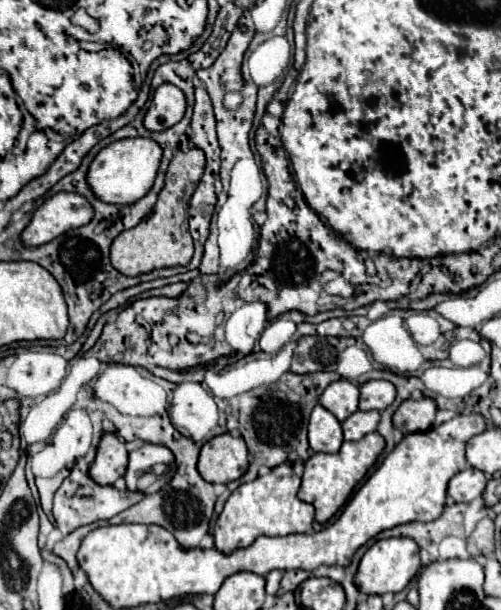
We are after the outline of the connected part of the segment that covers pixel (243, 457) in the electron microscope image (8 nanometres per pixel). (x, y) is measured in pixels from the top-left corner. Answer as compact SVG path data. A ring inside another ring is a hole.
M220 434L208 440L200 450L198 472L206 482L228 484L248 470L248 450L242 436Z

